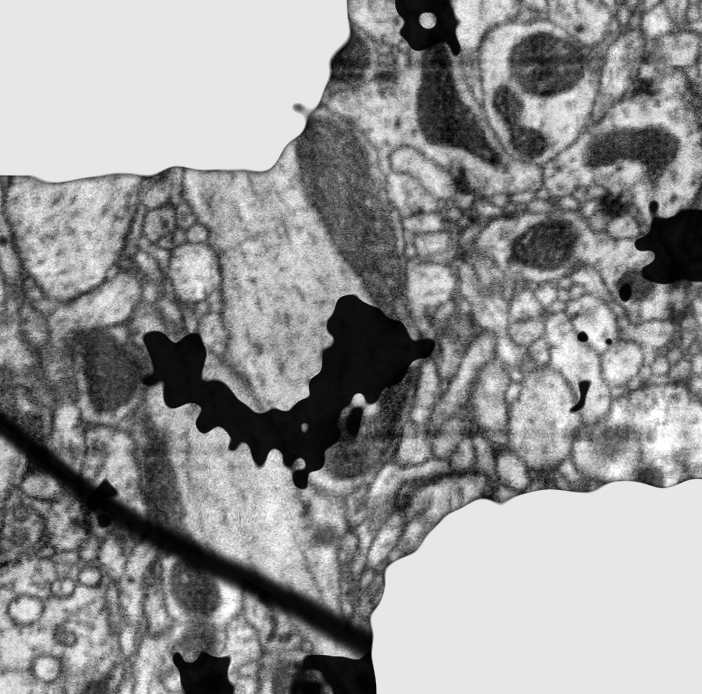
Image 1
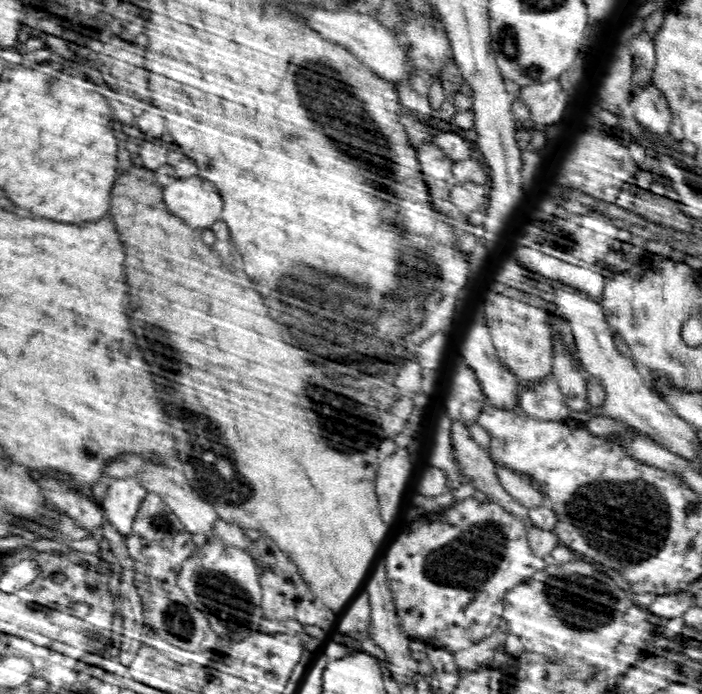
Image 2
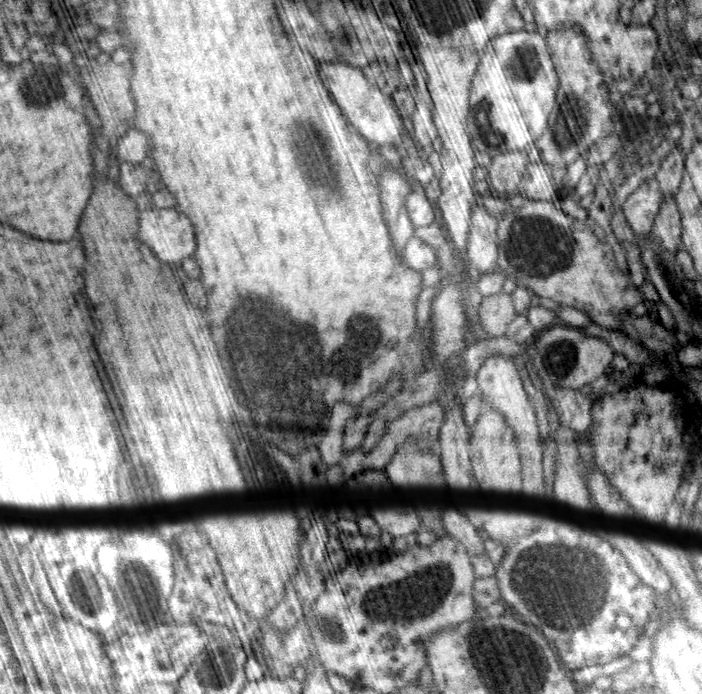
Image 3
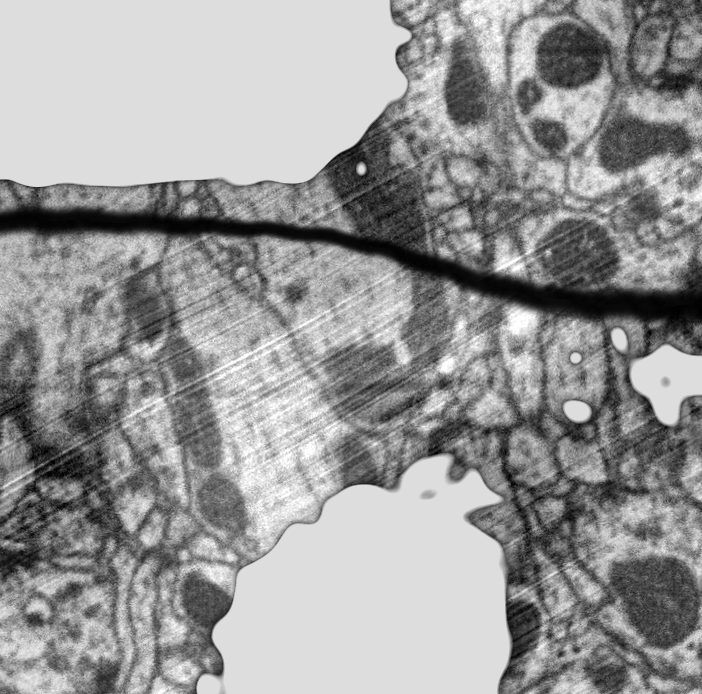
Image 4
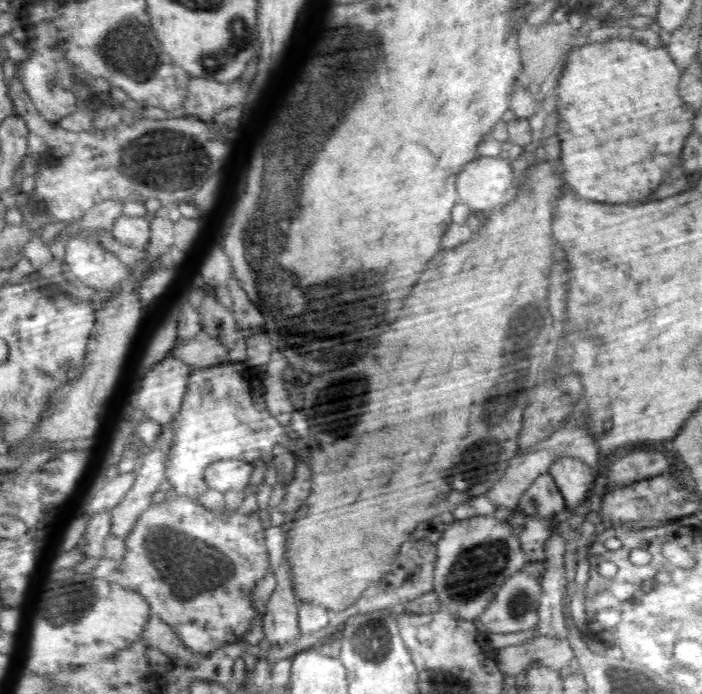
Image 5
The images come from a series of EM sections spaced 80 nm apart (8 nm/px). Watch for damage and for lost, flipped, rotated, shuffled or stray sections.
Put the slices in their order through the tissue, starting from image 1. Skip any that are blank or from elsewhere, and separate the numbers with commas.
1, 4, 5, 2, 3

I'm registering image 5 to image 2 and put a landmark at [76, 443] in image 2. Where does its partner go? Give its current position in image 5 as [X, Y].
[615, 424]

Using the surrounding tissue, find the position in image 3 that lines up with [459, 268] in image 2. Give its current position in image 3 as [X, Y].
[398, 331]

